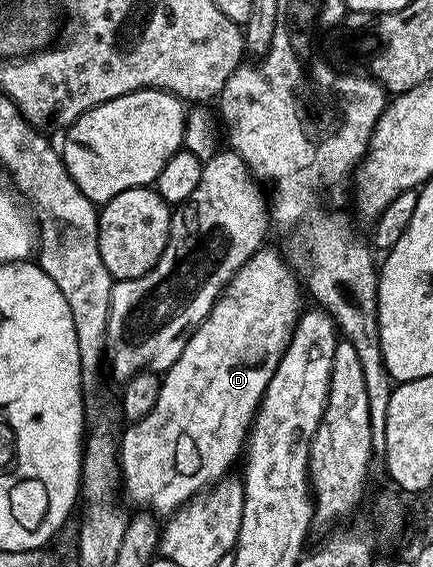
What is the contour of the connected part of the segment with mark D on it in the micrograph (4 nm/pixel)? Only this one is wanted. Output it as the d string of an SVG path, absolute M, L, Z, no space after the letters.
M268 249L257 250L229 280L219 300L210 308L206 320L188 335L182 356L178 356L171 368L163 371L158 404L154 404L142 420L131 423L125 434L123 431L119 439L122 494L136 508L147 508L157 516L171 516L185 502L203 495L225 477L231 471L228 469L235 464L236 457L237 462L241 457L256 409L264 399L266 384L270 384L270 376L274 376L302 313L301 279L281 251L279 254Z

